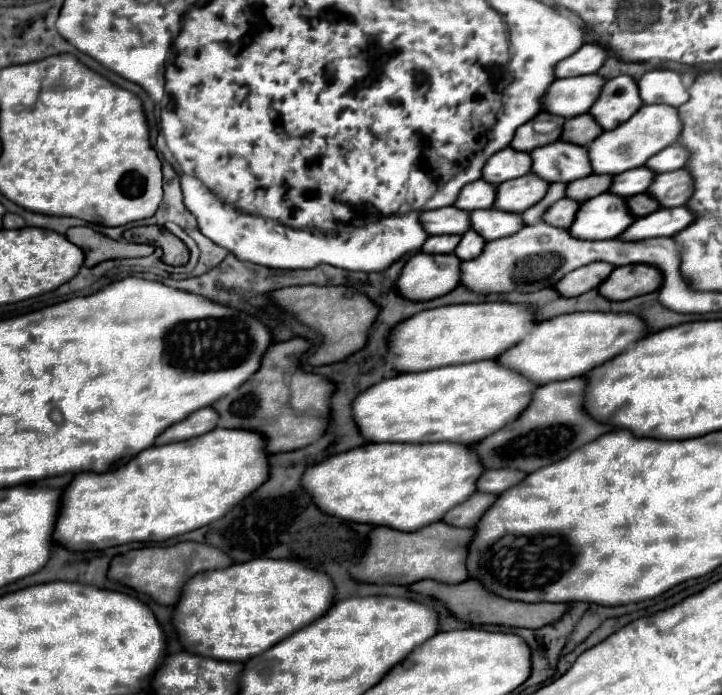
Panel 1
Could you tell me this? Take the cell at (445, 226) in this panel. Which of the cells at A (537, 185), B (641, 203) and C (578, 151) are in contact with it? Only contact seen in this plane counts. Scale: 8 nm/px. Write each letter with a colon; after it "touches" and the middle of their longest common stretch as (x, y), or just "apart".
A: apart
B: apart
C: apart

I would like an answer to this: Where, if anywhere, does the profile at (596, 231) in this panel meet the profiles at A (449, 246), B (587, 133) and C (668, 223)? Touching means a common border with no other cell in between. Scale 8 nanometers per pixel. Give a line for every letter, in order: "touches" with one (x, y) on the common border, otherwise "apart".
A: apart
B: apart
C: touches (627, 228)

